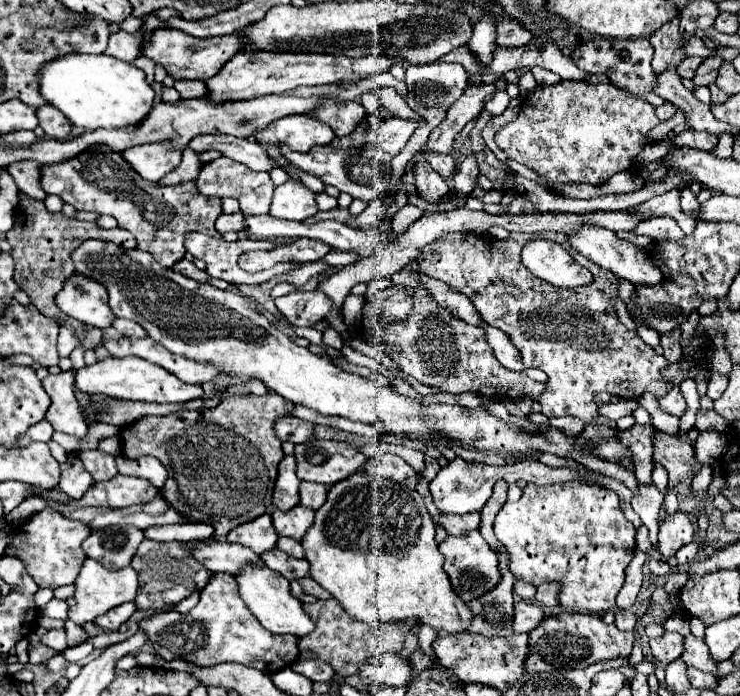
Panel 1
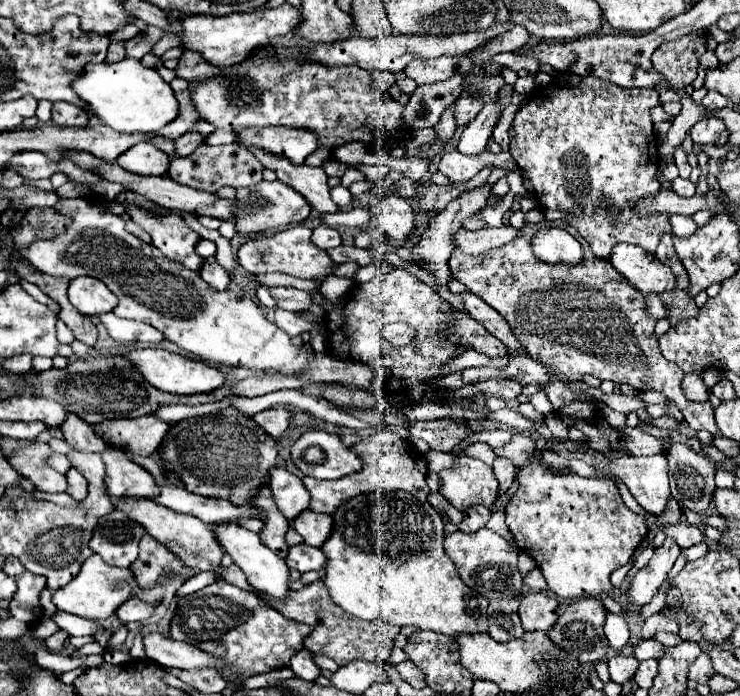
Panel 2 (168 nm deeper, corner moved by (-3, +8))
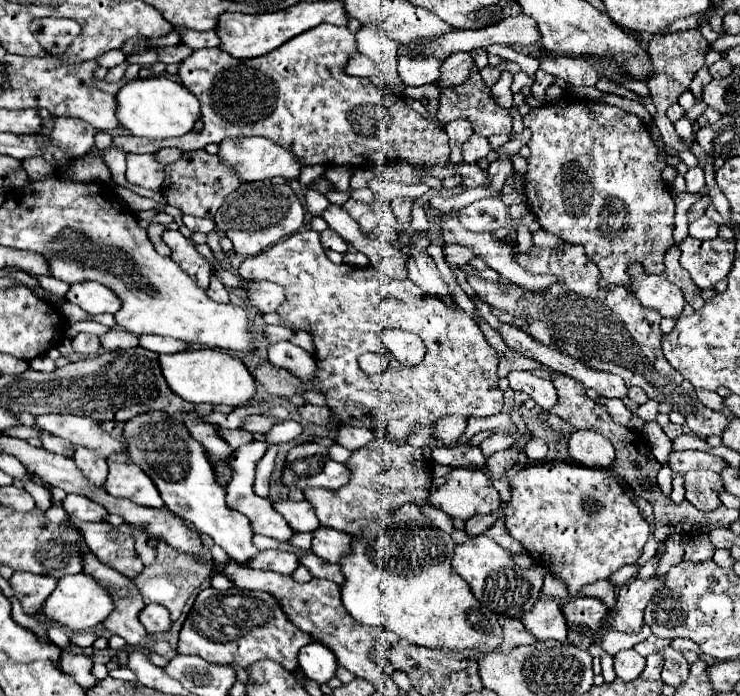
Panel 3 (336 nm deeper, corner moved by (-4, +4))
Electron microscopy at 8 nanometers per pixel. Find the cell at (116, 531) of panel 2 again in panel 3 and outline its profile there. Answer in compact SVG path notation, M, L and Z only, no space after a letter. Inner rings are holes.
M74 517L72 521L80 527L88 547L104 565L116 569L130 579L134 579L144 569L140 557L136 555L134 539L126 523L114 527L110 523L84 523Z

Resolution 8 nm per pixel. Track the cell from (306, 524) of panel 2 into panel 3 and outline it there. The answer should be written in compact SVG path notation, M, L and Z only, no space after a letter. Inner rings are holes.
M320 527L314 531L312 551L328 563L340 563L342 557L350 553L350 541L352 537L342 531Z

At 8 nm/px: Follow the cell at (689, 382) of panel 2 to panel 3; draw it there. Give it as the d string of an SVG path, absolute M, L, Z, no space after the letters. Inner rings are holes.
M698 389L698 399L708 407L708 409L714 409L714 411L720 411L724 407L722 403L722 397L716 393L716 391L706 391L706 389Z

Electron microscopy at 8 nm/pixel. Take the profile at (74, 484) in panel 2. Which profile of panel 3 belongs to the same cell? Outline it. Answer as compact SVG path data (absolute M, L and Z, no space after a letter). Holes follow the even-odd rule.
M66 495L62 507L68 515L78 517L80 521L104 521L108 511L102 509L98 503L82 497L82 495Z

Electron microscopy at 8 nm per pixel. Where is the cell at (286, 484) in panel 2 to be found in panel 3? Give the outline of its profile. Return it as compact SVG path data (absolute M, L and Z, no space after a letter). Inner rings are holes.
M278 501L274 503L274 509L286 519L286 523L298 533L298 531L314 531L320 527L318 517L314 515L314 509L308 501Z

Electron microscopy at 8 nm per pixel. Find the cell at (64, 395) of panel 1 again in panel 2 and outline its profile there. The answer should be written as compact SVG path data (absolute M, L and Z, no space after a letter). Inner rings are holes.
M67 411L67 417L59 429L63 437L79 451L105 451L109 447L109 443L103 441L103 437L99 437L95 429L87 421L81 421L81 417L75 413Z

